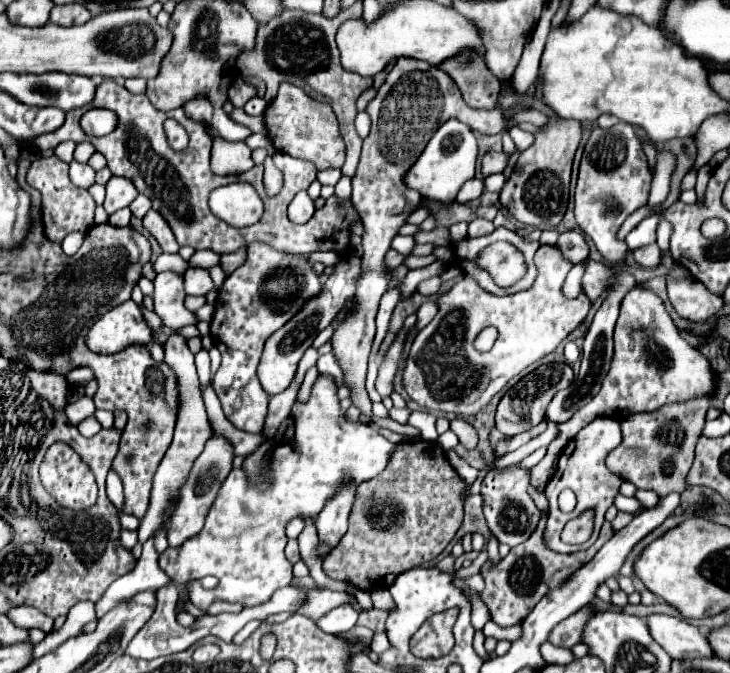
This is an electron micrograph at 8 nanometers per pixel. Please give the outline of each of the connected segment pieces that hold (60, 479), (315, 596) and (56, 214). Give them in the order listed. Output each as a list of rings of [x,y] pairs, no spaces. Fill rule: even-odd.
[[[56,442],[48,448],[44,462],[40,464],[40,480],[44,484],[44,488],[48,490],[48,494],[62,506],[68,510],[88,510],[92,508],[97,500],[97,485],[95,477],[90,474],[88,466],[78,458],[78,454],[66,446],[64,442]]]
[[[296,578],[292,580],[290,586],[296,588],[296,590],[300,590],[300,592],[304,592],[304,602],[302,602],[302,606],[298,608],[298,614],[302,614],[302,616],[306,616],[306,618],[310,618],[310,620],[314,620],[314,622],[318,622],[322,616],[326,616],[332,608],[336,608],[336,606],[348,602],[348,594],[346,594],[346,592],[302,590],[302,588],[298,588]]]
[[[38,158],[32,162],[28,176],[28,184],[32,188],[38,188],[42,192],[42,212],[44,212],[44,227],[46,235],[53,242],[62,242],[62,240],[74,232],[74,230],[88,230],[94,222],[94,200],[88,194],[88,190],[76,188],[70,178],[68,178],[68,164],[62,162],[60,158]]]

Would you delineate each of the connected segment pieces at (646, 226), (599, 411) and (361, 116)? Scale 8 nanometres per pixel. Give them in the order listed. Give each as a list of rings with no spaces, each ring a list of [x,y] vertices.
[[[656,210],[654,214],[650,214],[648,218],[644,218],[628,236],[626,236],[626,246],[628,250],[638,250],[644,248],[648,244],[656,242],[656,228],[658,222],[662,218],[662,212]]]
[[[634,286],[622,300],[620,318],[614,330],[614,360],[600,392],[590,404],[582,406],[568,422],[560,426],[560,436],[548,446],[546,458],[531,468],[531,485],[537,488],[548,483],[560,450],[594,418],[608,416],[622,420],[626,414],[652,412],[664,404],[684,402],[706,394],[714,394],[714,372],[708,360],[678,334],[662,300],[652,290]]]
[[[358,112],[354,124],[356,124],[356,132],[358,132],[358,136],[360,136],[360,138],[366,138],[368,132],[370,132],[370,118],[368,118],[364,112]]]

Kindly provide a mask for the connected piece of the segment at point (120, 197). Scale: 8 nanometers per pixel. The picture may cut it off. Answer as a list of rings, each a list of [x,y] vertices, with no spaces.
[[[112,176],[110,182],[106,184],[106,200],[104,200],[104,210],[108,214],[114,214],[120,208],[130,206],[130,202],[138,196],[136,186],[122,178],[122,176]]]

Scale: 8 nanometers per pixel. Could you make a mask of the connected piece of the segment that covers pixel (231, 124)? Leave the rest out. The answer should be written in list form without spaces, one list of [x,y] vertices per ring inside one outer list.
[[[220,108],[213,109],[212,126],[218,130],[218,134],[220,134],[224,140],[230,140],[230,142],[246,140],[246,138],[252,134],[246,126],[242,126],[242,124],[238,124],[238,122],[234,122],[232,118],[228,118],[224,110]]]

